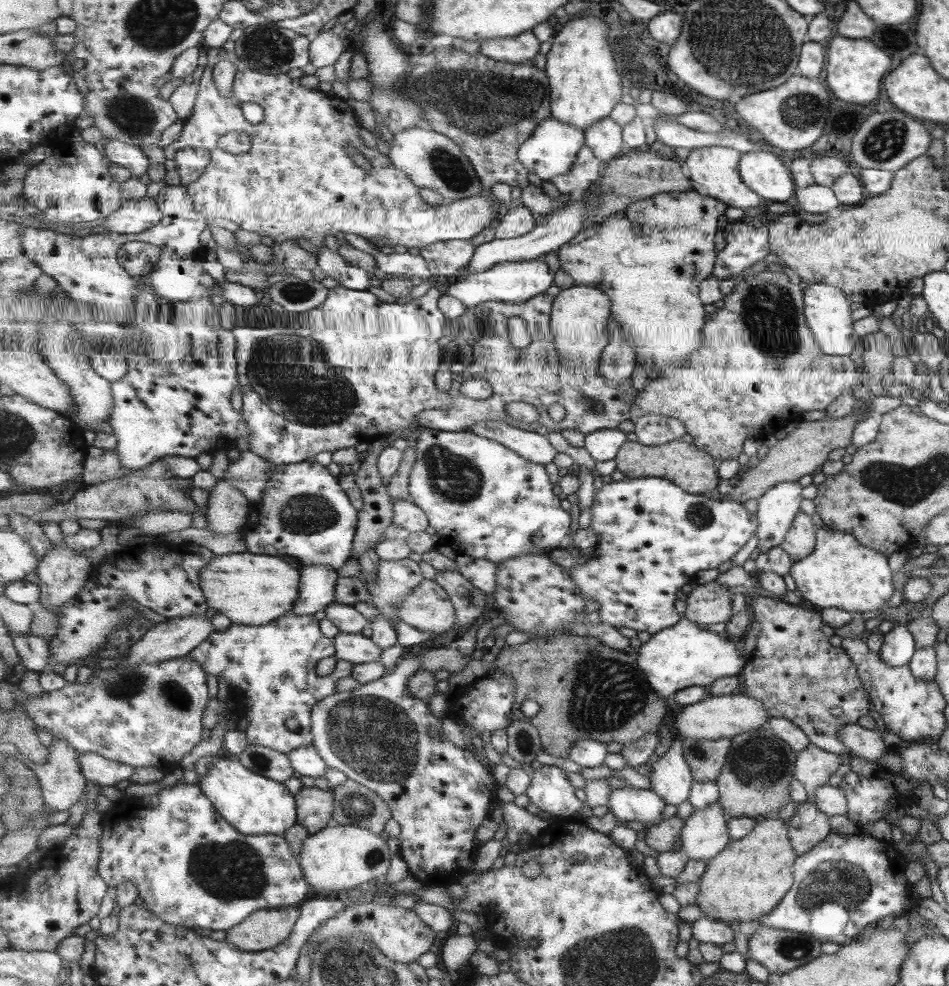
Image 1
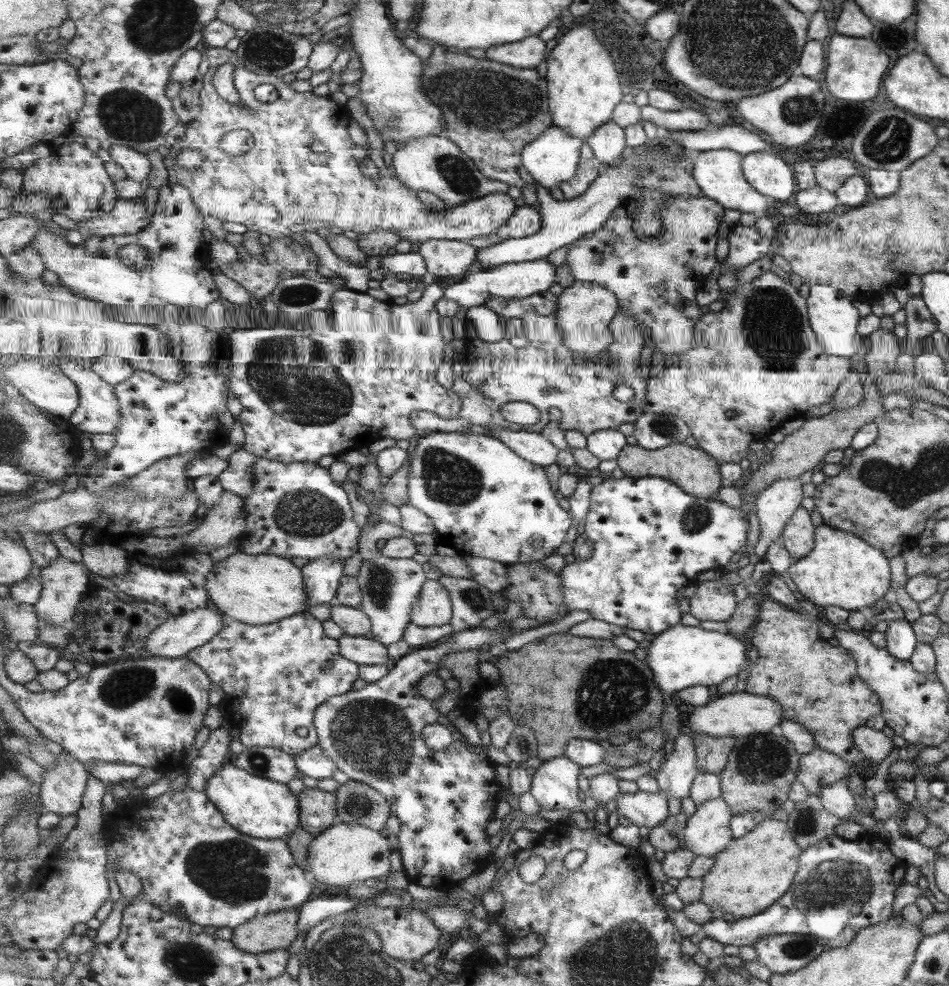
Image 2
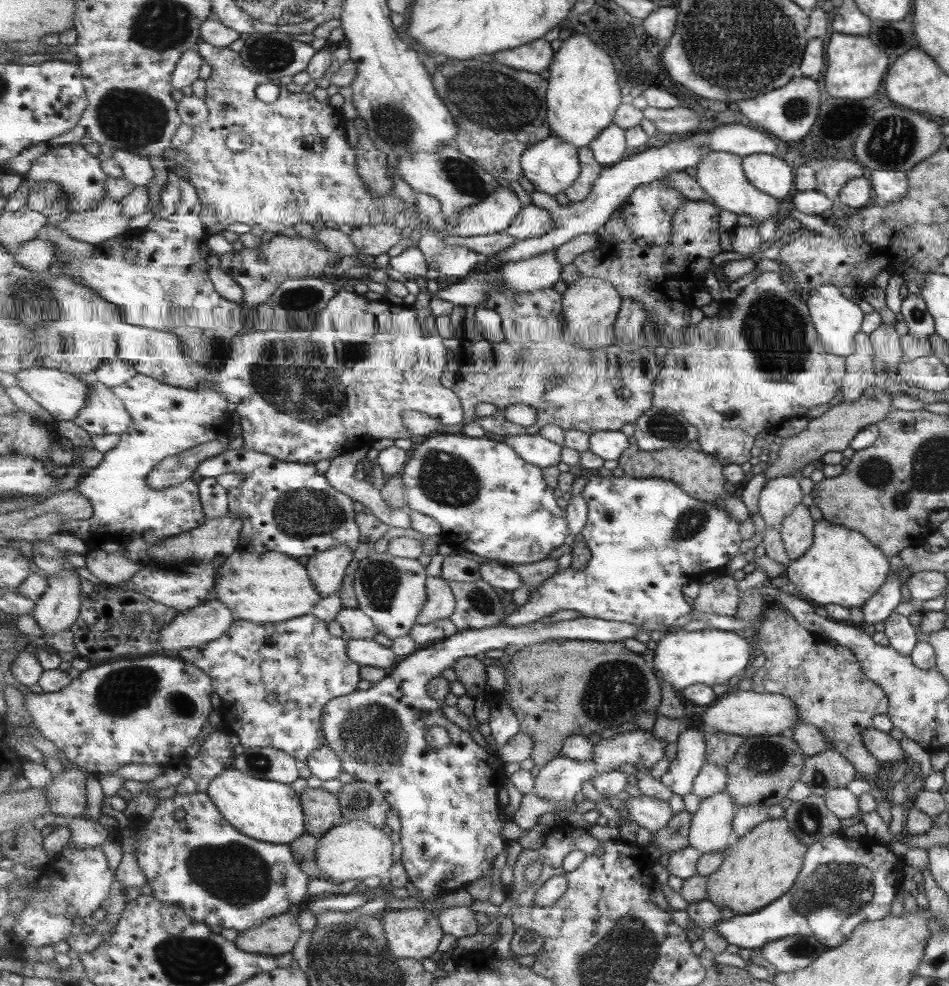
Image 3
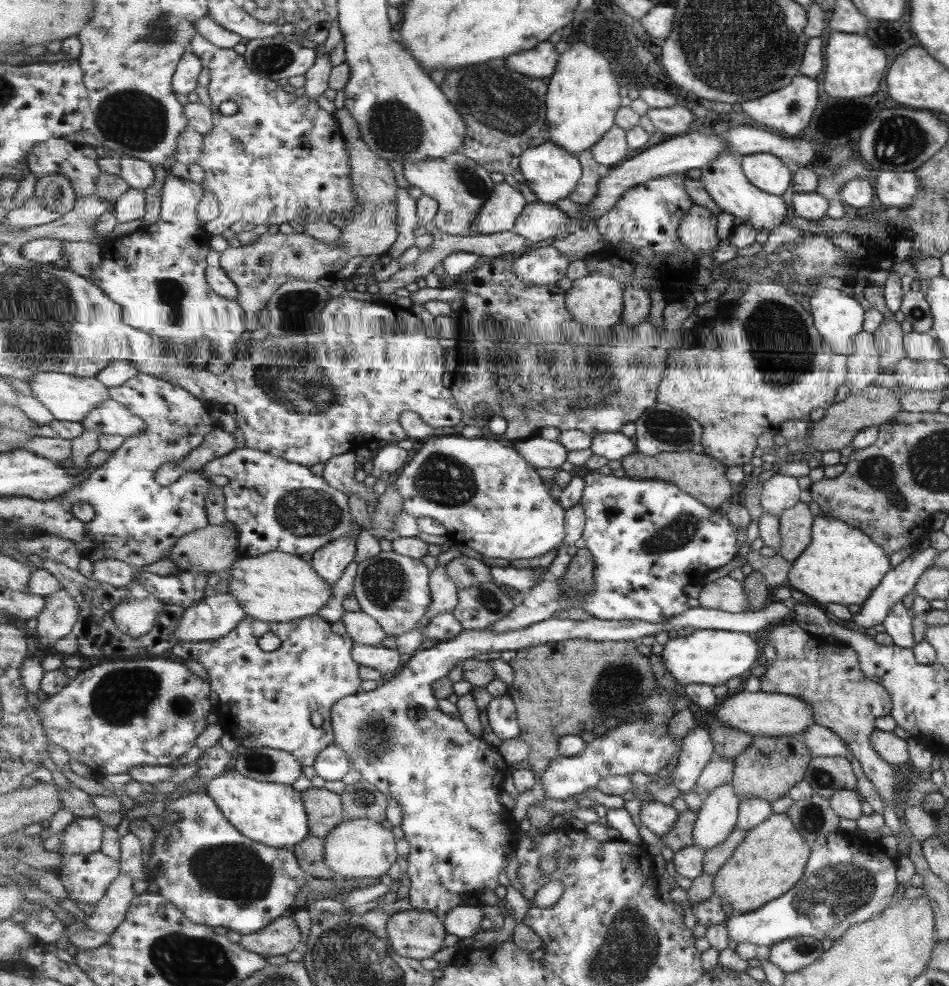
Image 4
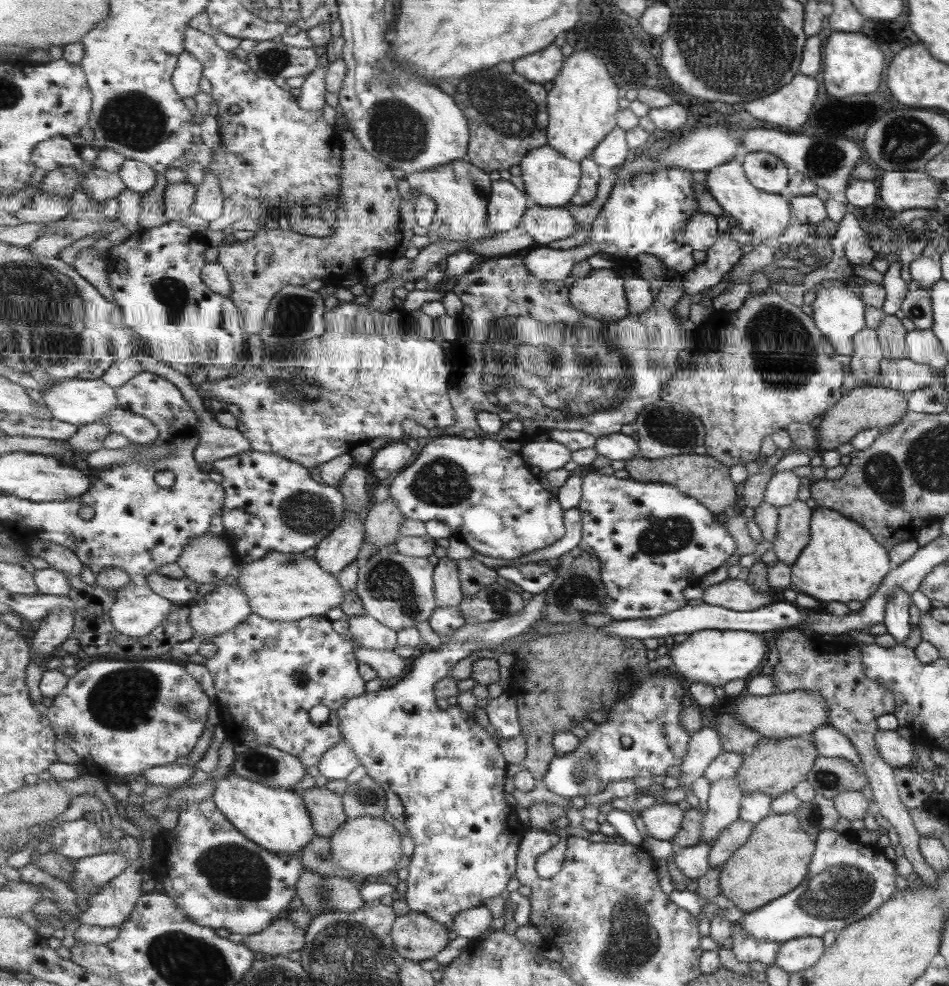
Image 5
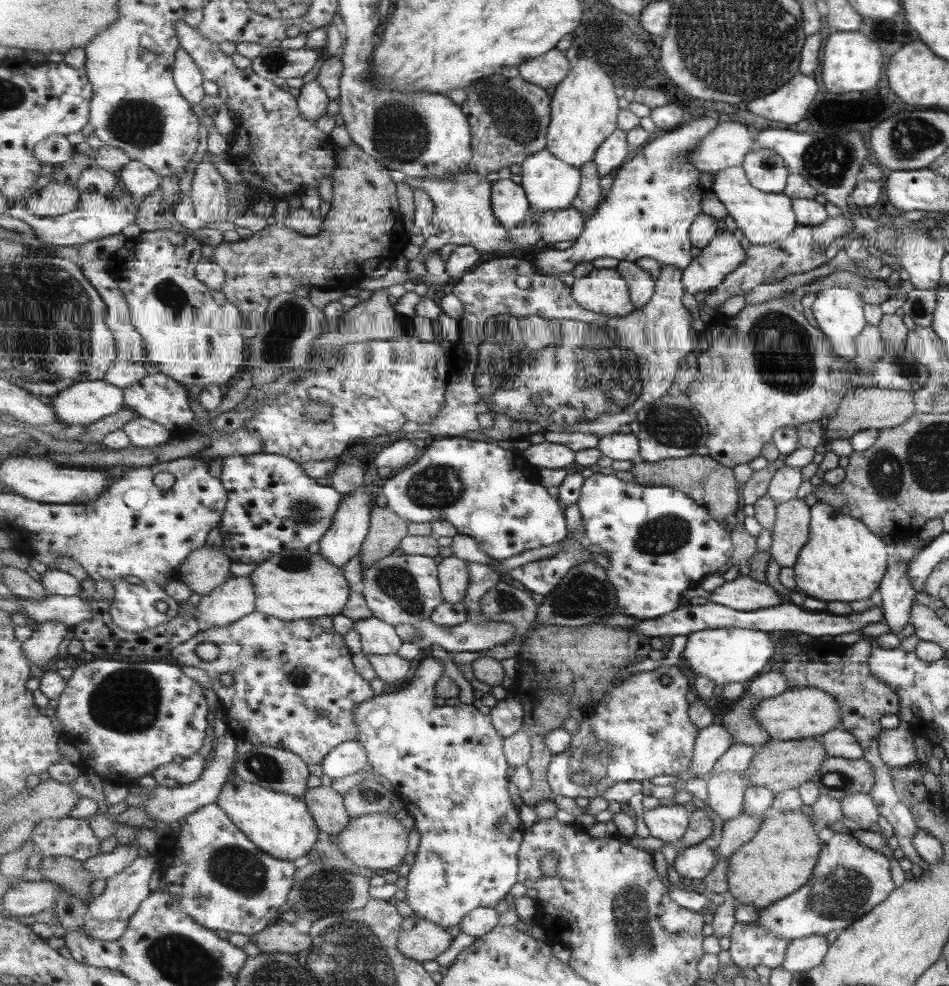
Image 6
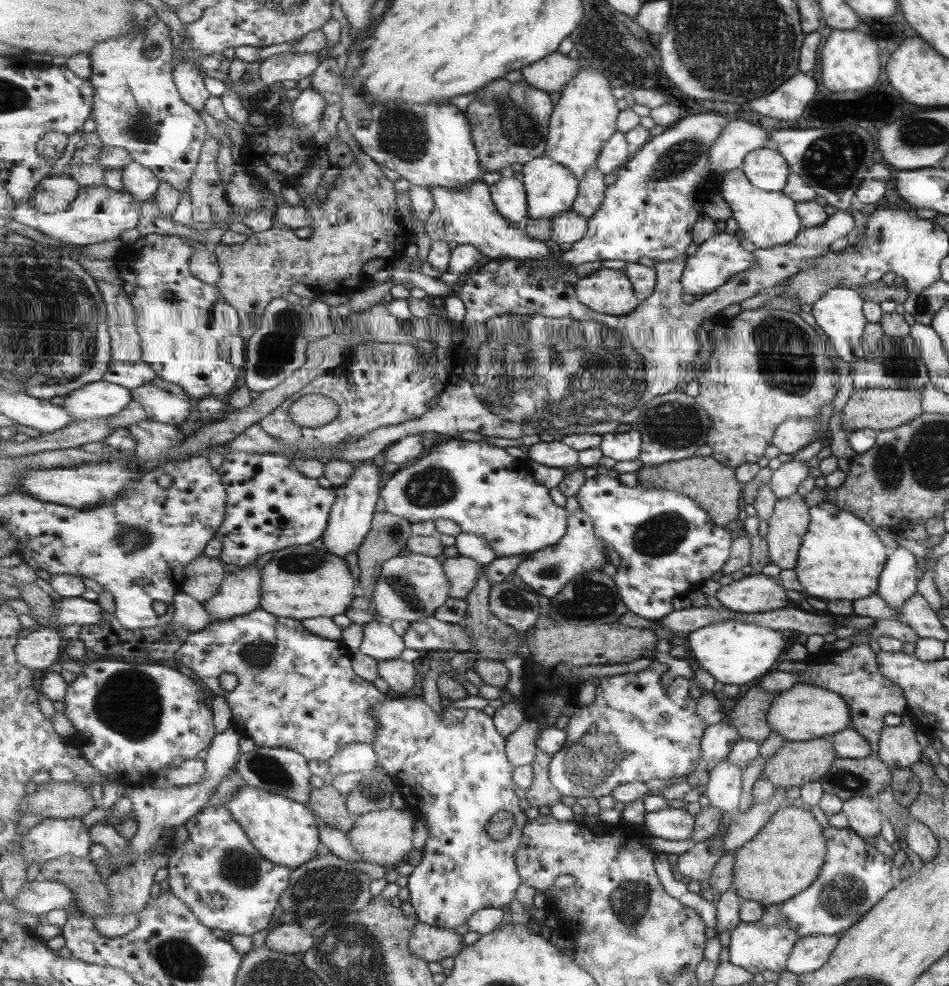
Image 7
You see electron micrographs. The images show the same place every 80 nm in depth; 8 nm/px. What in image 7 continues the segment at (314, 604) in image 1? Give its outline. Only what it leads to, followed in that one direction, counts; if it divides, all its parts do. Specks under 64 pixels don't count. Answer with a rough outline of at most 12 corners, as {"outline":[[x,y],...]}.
{"outline":[[371,459],[338,497],[322,538],[345,558],[362,547],[374,523],[385,477]]}

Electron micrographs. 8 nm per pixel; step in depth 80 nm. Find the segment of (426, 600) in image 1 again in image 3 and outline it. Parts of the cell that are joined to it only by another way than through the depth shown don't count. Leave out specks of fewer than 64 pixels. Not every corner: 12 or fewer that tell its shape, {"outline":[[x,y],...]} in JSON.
{"outline":[[429,576],[419,624],[450,618],[457,600],[443,576]]}

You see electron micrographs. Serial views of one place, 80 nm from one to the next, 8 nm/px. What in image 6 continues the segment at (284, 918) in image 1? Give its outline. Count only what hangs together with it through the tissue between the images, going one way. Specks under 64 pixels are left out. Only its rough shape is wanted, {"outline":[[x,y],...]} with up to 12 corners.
{"outline":[[286,921],[250,936],[261,952],[309,950],[311,936]]}

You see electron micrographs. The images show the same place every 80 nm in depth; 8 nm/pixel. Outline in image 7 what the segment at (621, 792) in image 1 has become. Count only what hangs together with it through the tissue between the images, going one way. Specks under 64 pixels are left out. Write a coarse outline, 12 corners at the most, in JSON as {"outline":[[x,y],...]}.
{"outline":[[682,808],[645,814],[651,836],[687,840],[695,818]]}

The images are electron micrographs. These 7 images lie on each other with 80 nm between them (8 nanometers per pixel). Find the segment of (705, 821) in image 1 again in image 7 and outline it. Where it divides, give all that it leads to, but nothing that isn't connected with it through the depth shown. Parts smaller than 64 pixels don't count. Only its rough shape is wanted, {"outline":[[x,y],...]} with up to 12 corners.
{"outline":[[729,760],[709,772],[705,796],[723,815],[739,810],[745,770]]}

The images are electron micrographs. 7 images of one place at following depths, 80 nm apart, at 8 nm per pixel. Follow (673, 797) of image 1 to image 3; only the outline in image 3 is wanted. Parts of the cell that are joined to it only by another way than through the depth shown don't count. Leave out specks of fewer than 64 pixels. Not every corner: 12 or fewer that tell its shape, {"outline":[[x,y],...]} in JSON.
{"outline":[[686,729],[659,780],[680,797],[694,792],[707,762],[704,733]]}

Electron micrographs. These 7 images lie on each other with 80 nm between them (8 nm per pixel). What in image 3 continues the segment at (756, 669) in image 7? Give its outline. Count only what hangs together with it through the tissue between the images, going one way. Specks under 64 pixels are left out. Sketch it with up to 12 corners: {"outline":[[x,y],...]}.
{"outline":[[667,631],[654,668],[675,690],[727,684],[759,661],[733,631]]}

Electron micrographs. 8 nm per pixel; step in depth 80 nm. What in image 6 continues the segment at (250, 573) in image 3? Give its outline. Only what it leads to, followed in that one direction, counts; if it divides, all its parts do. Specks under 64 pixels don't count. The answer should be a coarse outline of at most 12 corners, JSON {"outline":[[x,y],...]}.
{"outline":[[284,551],[250,574],[256,610],[339,615],[351,594],[321,552]]}

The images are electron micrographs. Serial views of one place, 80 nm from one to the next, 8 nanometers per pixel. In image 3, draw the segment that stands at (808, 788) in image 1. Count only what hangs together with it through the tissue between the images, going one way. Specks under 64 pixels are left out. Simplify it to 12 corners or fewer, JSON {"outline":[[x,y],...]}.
{"outline":[[836,751],[806,757],[799,781],[822,798],[855,774]]}

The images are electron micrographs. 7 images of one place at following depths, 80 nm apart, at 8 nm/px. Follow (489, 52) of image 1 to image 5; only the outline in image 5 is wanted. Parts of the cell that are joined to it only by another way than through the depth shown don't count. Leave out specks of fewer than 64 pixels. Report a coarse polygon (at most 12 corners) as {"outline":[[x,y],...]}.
{"outline":[[553,43],[513,60],[517,74],[531,82],[557,80],[565,63]]}

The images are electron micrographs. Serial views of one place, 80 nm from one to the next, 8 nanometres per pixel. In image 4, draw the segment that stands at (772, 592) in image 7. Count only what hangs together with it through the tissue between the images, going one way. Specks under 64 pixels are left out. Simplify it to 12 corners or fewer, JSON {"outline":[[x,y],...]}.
{"outline":[[728,575],[702,585],[703,608],[749,609],[744,583]]}

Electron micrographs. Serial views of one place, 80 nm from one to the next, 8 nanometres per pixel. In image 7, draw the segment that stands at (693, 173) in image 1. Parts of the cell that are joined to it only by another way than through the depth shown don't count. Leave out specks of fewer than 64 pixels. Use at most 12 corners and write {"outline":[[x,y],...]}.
{"outline":[[727,171],[721,195],[757,249],[790,243],[802,228],[795,202]]}

